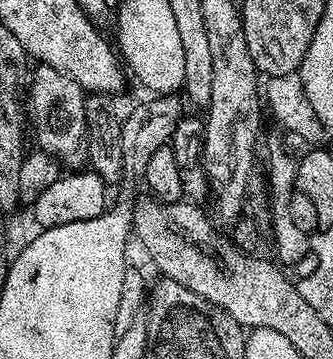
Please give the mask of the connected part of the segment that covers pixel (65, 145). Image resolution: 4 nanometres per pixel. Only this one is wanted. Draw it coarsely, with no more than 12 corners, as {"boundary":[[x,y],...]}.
{"boundary":[[40,63],[26,85],[39,152],[88,160],[86,90]]}

